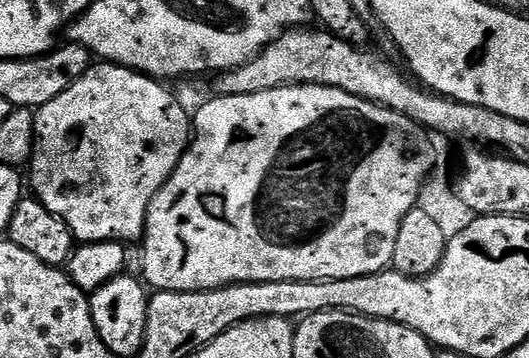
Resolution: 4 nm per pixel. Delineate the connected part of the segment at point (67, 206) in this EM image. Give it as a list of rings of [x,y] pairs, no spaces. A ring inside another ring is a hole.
[[[109,63],[91,64],[90,70],[64,95],[56,95],[52,103],[44,103],[42,109],[34,114],[34,136],[37,148],[40,150],[40,157],[46,160],[46,182],[42,185],[40,200],[57,215],[65,225],[74,232],[75,238],[79,242],[89,243],[92,241],[116,241],[119,243],[137,242],[146,231],[146,216],[150,211],[150,205],[158,197],[158,192],[168,183],[170,176],[176,171],[180,159],[186,153],[186,148],[190,146],[192,136],[192,117],[186,109],[165,89],[161,80],[155,79],[145,73],[139,73],[137,69],[125,69],[122,65],[112,65]]]

